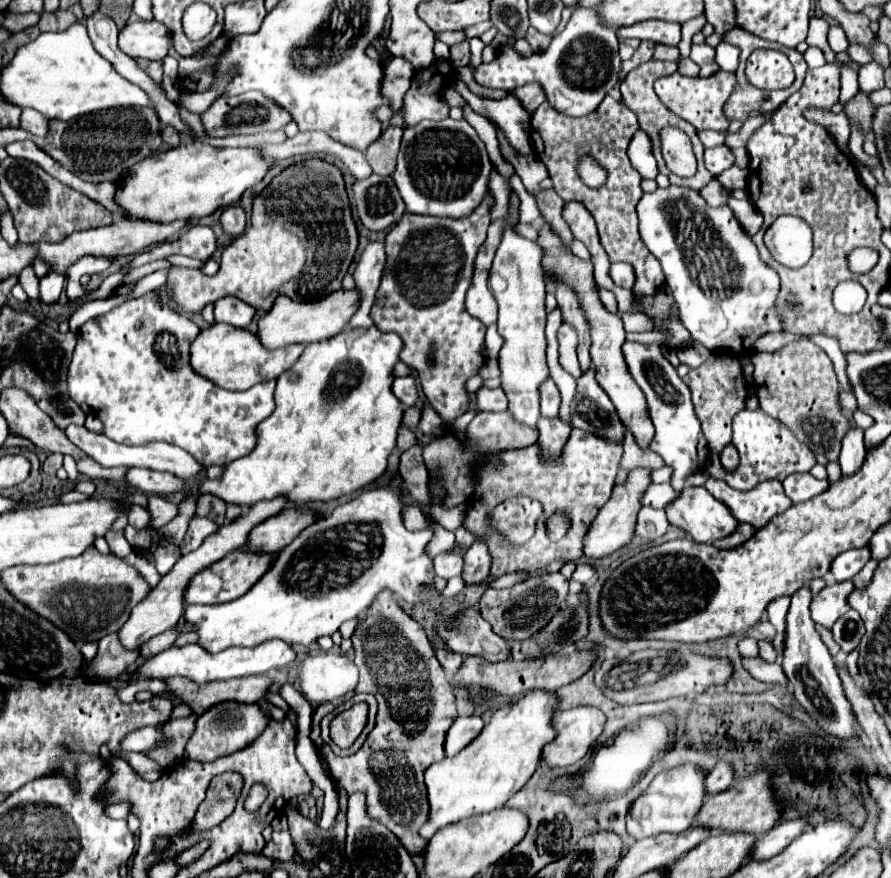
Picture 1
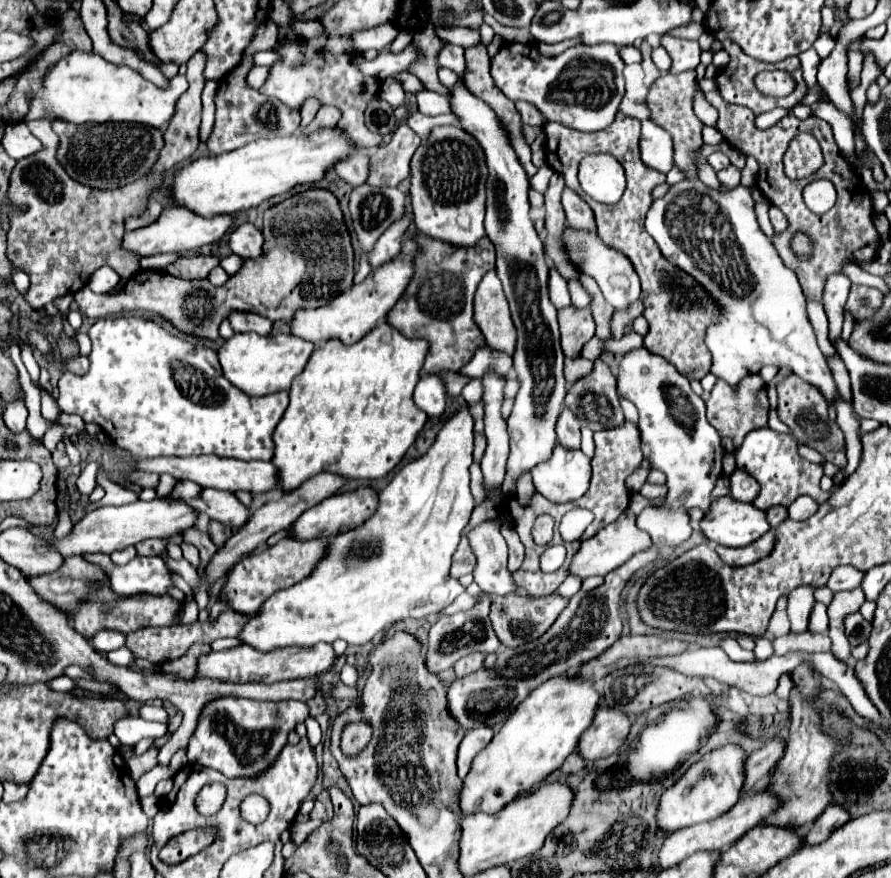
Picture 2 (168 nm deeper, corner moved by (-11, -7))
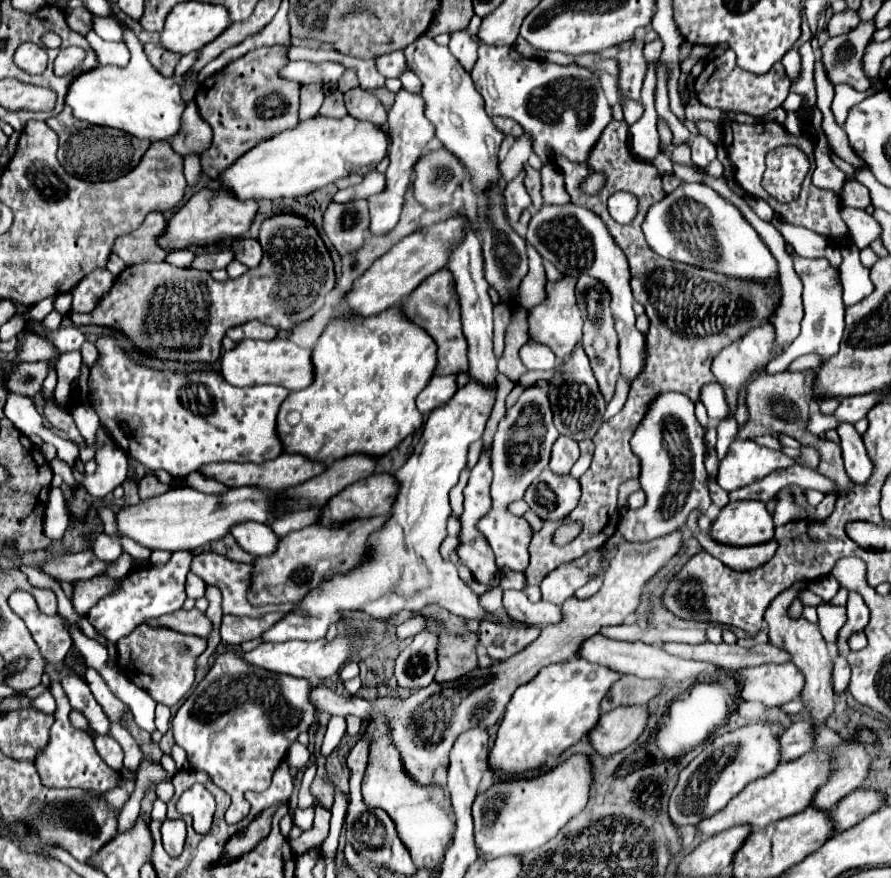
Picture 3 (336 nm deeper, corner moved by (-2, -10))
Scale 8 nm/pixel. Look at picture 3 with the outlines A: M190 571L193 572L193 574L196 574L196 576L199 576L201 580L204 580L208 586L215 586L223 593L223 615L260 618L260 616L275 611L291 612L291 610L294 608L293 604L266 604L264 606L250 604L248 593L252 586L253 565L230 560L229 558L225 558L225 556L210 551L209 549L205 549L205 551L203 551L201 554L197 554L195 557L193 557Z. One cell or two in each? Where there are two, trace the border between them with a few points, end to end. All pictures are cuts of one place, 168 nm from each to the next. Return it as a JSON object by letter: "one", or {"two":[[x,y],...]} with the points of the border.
{"A":"one"}

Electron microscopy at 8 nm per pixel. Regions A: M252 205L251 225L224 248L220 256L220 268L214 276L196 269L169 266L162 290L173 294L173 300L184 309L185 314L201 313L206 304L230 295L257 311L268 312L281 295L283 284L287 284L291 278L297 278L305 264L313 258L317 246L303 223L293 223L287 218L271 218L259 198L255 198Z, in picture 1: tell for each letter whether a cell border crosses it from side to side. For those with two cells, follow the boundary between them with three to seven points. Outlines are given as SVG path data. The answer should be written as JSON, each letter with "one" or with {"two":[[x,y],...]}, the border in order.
{"A":"one"}

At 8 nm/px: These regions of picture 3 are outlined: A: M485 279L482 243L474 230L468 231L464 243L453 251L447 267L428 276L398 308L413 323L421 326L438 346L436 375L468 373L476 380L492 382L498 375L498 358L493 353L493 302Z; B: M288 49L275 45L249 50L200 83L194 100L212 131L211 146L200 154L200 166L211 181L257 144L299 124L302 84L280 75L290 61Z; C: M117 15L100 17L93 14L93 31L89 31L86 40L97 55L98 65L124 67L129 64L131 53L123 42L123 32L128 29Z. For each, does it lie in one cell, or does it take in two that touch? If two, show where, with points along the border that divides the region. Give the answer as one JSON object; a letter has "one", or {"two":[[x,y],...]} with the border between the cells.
{"A":{"two":[[447,267],[448,272],[452,276],[459,305],[461,329],[467,342],[468,372]]},"B":"one","C":{"two":[[93,31],[102,39],[120,41],[122,43]]}}

